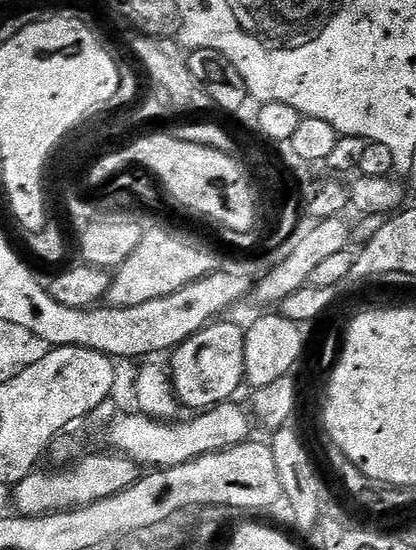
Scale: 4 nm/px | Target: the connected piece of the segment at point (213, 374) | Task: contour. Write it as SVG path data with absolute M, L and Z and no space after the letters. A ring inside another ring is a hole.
M222 318L217 322L211 322L201 328L192 338L188 338L183 344L173 349L170 356L170 375L174 382L174 389L179 400L190 410L205 410L213 408L216 404L227 403L238 392L238 387L243 387L246 371L244 370L244 342L246 333L243 325L233 324L232 321Z

